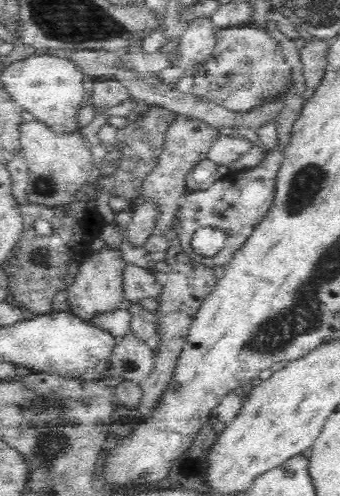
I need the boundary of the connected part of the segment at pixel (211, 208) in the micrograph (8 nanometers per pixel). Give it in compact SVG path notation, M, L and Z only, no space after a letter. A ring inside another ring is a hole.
M290 141L286 147L279 145L273 150L268 150L263 161L256 167L241 172L230 172L215 182L215 185L210 189L191 193L181 207L181 211L178 211L177 216L179 226L181 226L179 238L181 238L183 249L189 257L195 257L195 261L205 264L211 270L224 269L225 271L231 259L234 258L234 253L245 246L251 235L255 233L255 229L263 223L266 215L272 211L275 205L275 195L278 191L278 175L283 169L283 163L286 162L285 153L289 146ZM203 227L221 229L227 235L225 249L215 257L197 256L190 246L195 231Z

